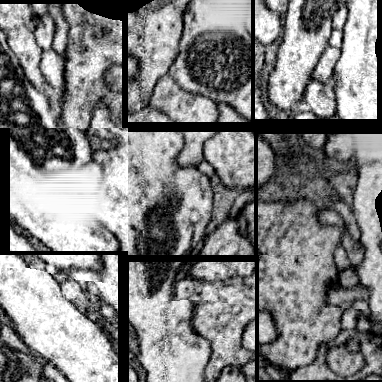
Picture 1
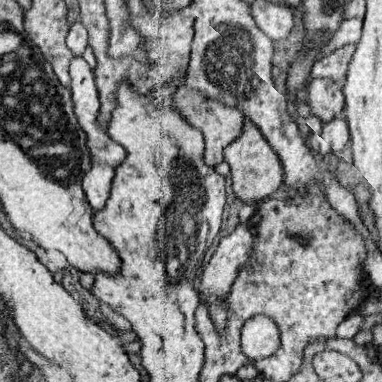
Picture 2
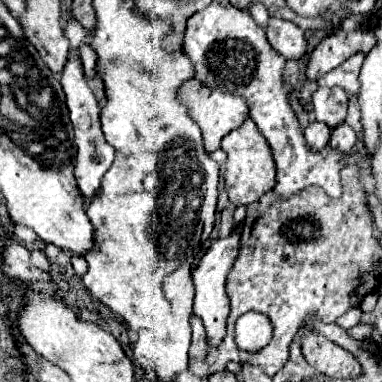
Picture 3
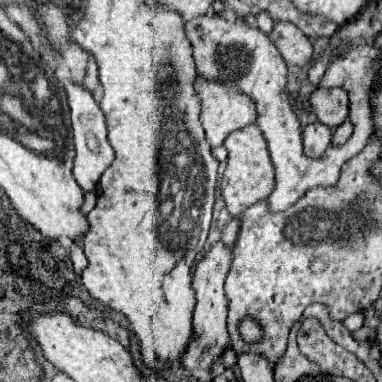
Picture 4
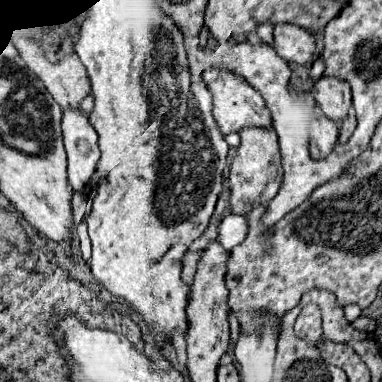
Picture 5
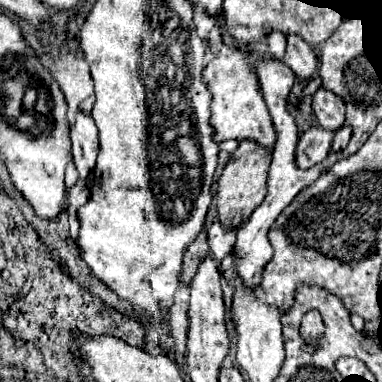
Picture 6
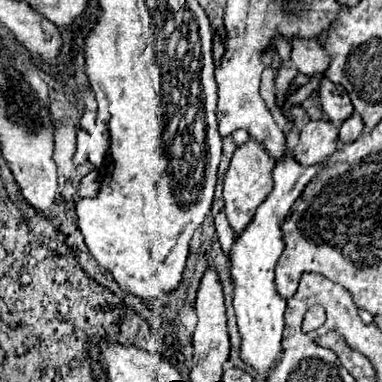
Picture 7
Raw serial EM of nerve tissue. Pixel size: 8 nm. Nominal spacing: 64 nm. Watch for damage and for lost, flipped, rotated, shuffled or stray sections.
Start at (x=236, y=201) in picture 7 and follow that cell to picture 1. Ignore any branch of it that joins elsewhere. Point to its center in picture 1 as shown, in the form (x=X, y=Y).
(x=241, y=160)

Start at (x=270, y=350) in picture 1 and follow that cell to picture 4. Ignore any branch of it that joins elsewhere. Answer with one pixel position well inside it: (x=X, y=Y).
(x=331, y=249)

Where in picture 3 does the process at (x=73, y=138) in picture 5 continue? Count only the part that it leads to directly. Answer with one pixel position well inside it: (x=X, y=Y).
(x=95, y=156)

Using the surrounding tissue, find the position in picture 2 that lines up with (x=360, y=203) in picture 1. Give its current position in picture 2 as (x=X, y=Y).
(x=371, y=211)

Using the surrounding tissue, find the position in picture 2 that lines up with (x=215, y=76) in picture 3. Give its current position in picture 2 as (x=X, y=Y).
(x=220, y=79)

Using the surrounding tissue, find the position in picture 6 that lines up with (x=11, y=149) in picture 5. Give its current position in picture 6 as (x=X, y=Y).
(x=18, y=140)

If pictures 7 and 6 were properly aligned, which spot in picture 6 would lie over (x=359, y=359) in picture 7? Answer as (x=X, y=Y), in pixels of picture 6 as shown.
(x=356, y=366)

